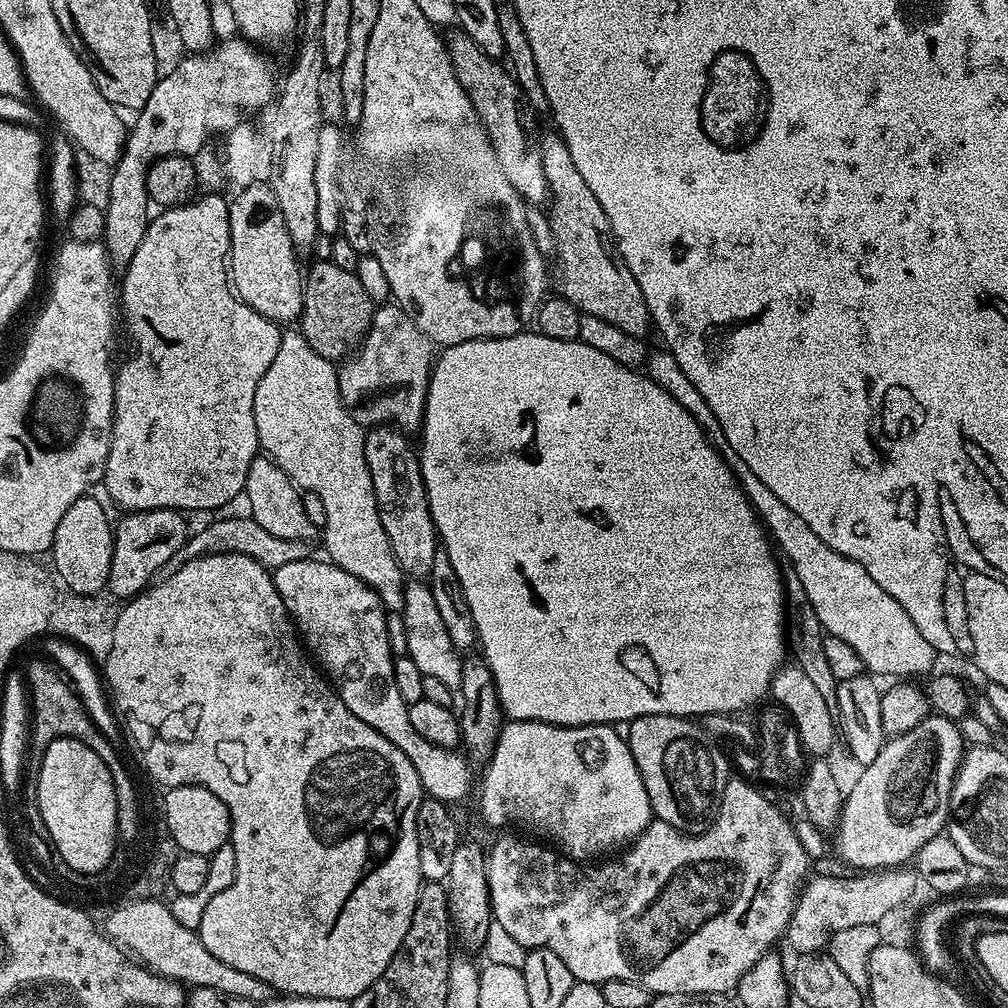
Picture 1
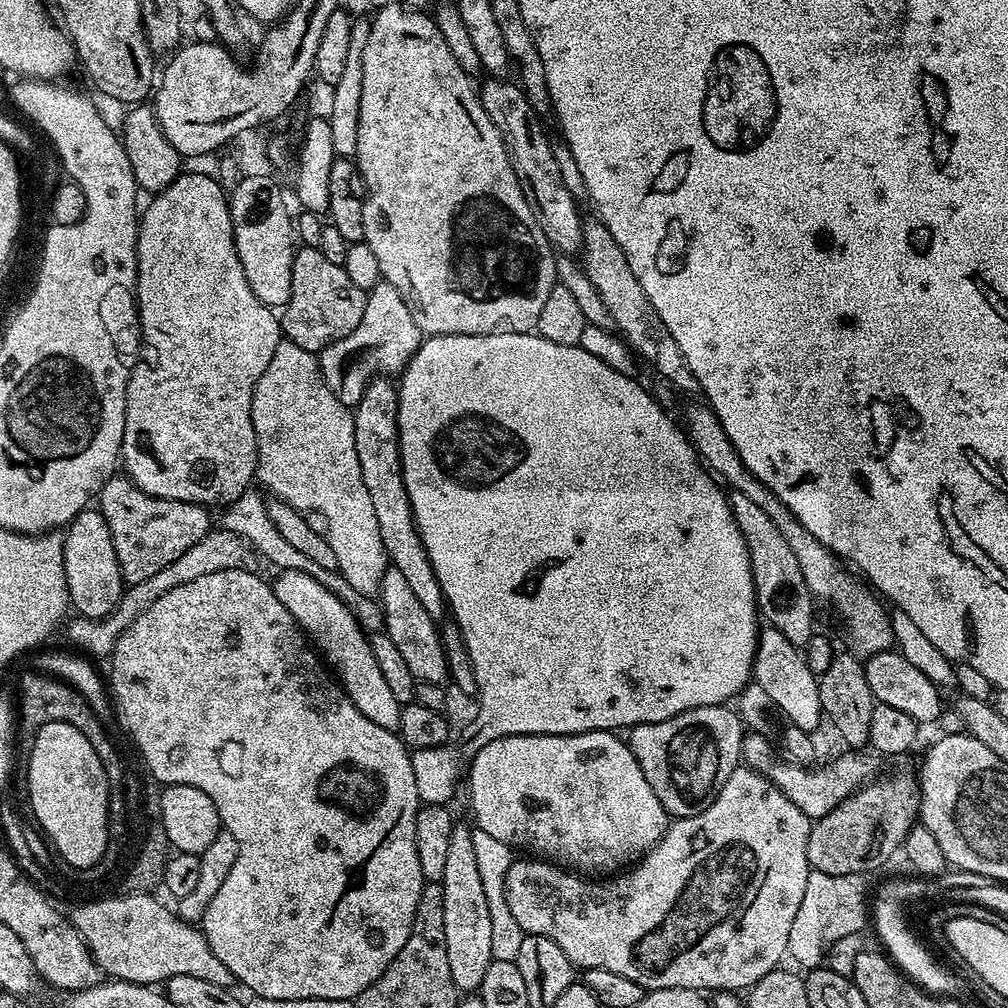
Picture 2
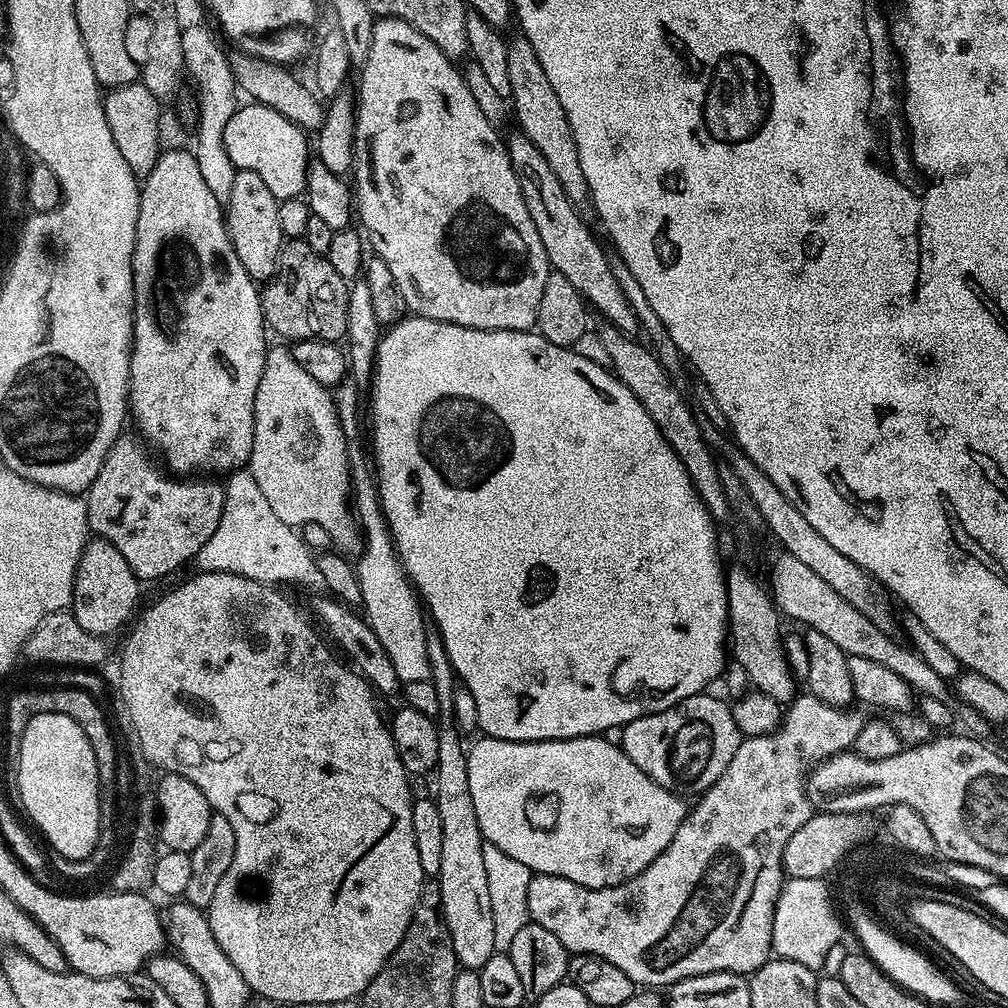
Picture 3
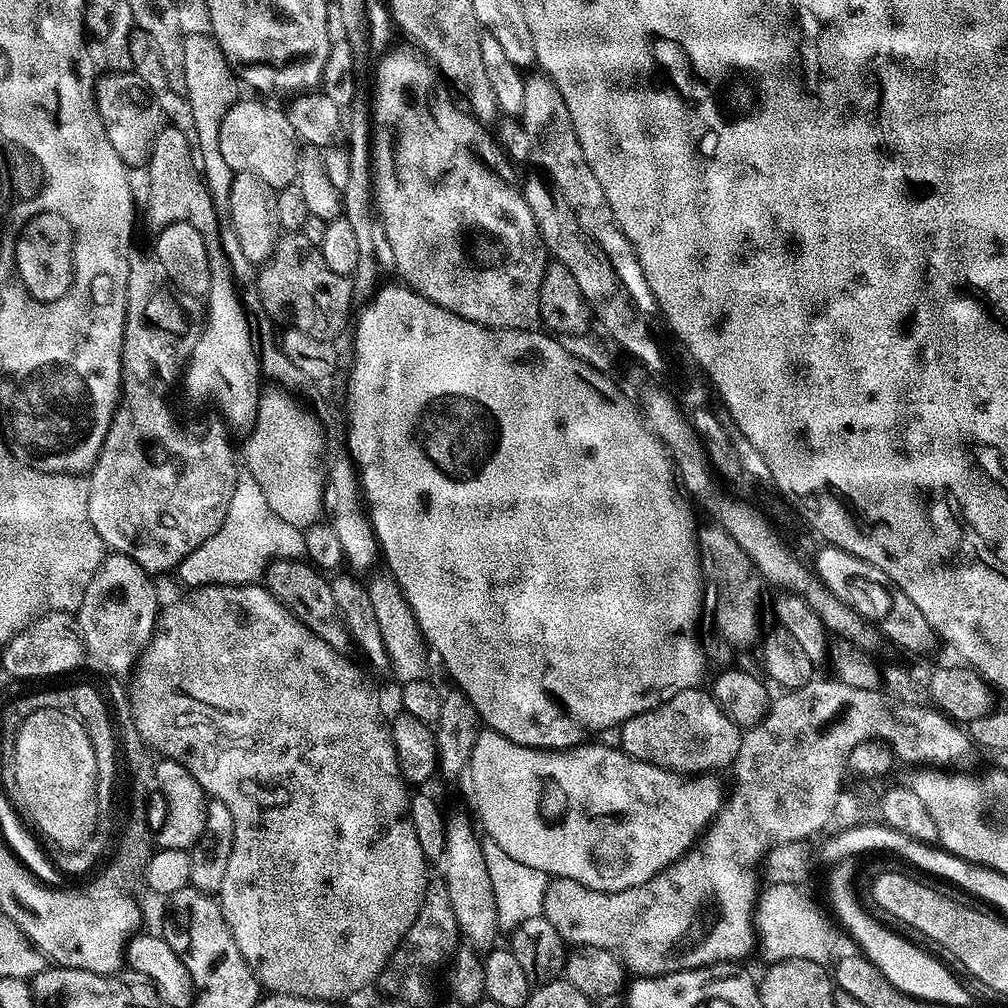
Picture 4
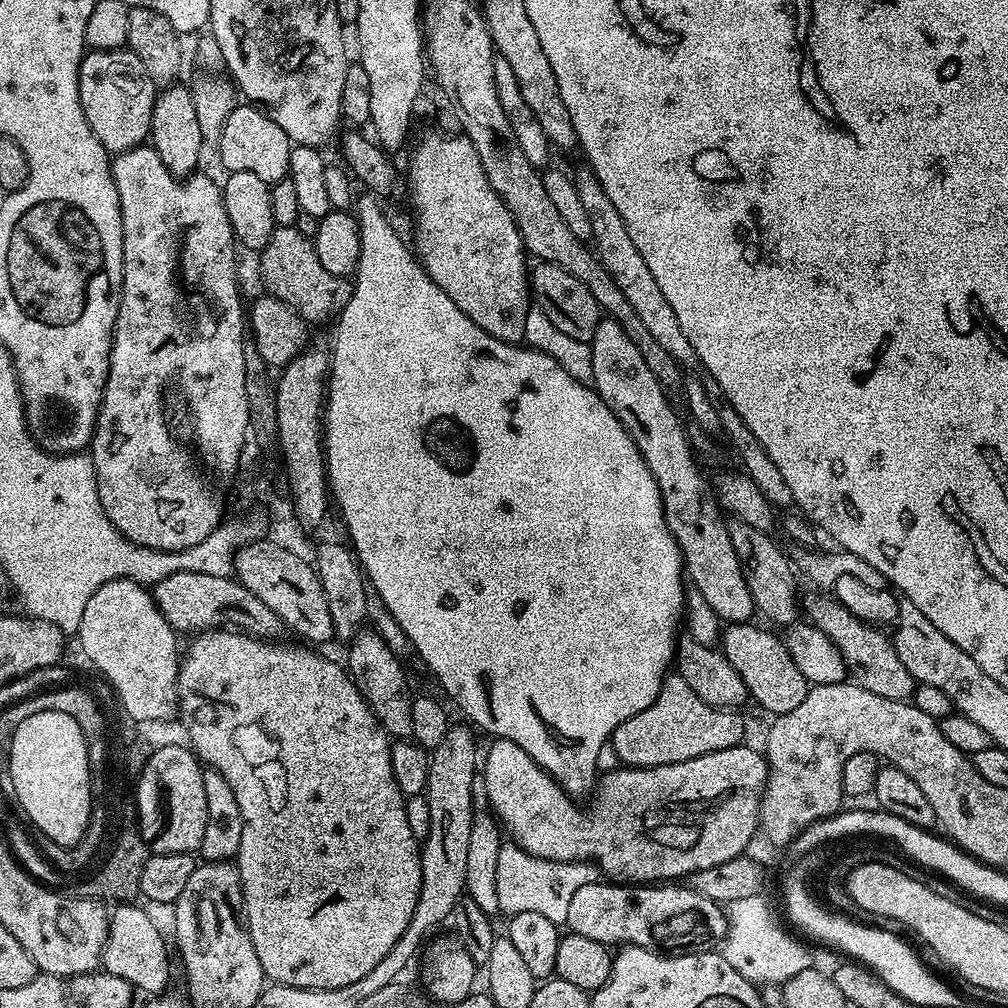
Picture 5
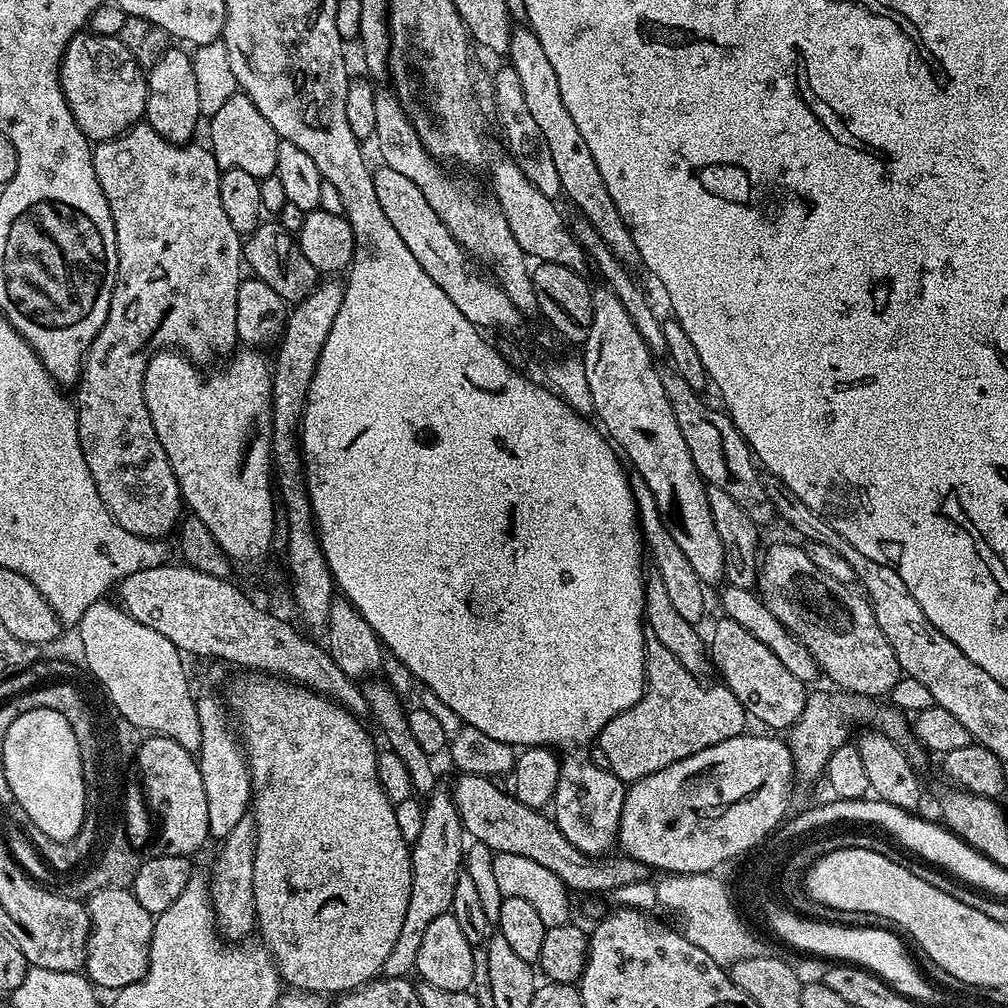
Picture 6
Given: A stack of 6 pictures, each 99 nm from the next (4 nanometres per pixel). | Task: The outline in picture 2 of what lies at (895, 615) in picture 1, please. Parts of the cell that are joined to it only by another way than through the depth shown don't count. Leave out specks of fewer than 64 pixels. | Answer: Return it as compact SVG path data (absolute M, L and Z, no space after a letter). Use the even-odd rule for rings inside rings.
M688 402L684 408L682 427L688 439L692 441L692 446L696 449L696 454L701 461L731 491L741 491L742 494L746 494L759 509L766 512L767 517L774 522L775 526L782 530L783 537L786 538L791 551L795 553L795 559L801 567L806 586L813 597L821 596L822 599L829 600L836 607L836 612L840 615L841 622L844 623L844 632L848 635L849 642L853 644L851 647L864 658L889 651L894 644L891 618L889 609L883 608L885 605L881 597L863 579L857 578L847 567L842 566L838 557L826 546L822 546L822 542L818 542L818 538L814 538L814 534L810 534L810 530L806 530L806 526L798 522L798 518L794 518L792 511L744 465L738 450L734 450L726 430L722 430L722 422L718 422L714 410L704 402Z

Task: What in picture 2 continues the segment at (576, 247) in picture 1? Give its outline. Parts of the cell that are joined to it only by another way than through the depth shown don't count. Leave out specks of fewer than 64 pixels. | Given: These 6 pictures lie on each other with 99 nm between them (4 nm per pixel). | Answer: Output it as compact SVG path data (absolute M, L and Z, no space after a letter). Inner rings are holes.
M596 218L583 225L584 242L582 245L582 267L590 282L602 298L603 305L610 312L615 322L615 331L627 342L637 357L657 372L664 380L669 380L688 398L701 395L700 383L694 374L690 374L690 366L686 366L686 358L682 358L682 350L678 350L678 342L670 335L670 330L658 318L658 310L650 306L650 298L646 298L646 290L638 278L634 278L634 270L630 270L630 262L626 262L626 254L622 254L622 246L614 242L614 234Z

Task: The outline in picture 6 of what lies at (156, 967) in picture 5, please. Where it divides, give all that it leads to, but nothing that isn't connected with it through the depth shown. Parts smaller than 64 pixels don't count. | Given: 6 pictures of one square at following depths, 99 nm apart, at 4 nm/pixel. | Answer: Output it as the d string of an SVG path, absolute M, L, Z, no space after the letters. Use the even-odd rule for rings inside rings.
M103 888L86 901L90 927L83 971L97 989L119 990L138 982L148 972L153 913L144 909L127 888Z

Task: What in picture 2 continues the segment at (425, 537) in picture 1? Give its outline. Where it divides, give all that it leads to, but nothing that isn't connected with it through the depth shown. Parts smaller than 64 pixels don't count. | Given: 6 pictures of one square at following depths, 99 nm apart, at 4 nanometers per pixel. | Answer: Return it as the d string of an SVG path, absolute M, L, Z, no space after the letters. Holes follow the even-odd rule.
M371 380L363 390L363 396L353 409L354 446L358 464L361 466L363 482L373 503L378 532L382 539L384 552L391 567L401 571L414 593L414 598L426 609L426 614L435 621L441 621L446 614L444 595L438 580L434 577L429 556L417 534L415 516L412 513L409 496L406 494L404 479L399 468L399 432L396 426L397 394L395 385L388 382Z

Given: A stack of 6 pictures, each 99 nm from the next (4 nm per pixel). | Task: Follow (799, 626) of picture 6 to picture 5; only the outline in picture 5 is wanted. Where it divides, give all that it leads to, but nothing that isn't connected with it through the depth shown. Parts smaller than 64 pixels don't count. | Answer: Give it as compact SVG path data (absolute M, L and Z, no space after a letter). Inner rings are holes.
M818 594L808 604L807 619L816 625L834 646L838 646L838 654L848 667L848 675L855 683L862 685L870 694L878 694L878 698L891 700L908 700L916 691L916 679L902 666L902 658L898 658L896 647L887 635L883 636L879 627L868 624L855 617L854 614L828 594Z

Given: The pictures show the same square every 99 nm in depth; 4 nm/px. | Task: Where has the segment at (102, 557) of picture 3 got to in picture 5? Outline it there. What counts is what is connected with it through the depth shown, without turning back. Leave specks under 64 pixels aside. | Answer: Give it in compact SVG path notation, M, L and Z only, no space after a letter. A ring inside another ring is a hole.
M114 580L98 586L90 602L86 602L78 639L89 662L101 672L97 673L110 685L114 696L116 691L125 717L141 722L168 720L177 715L178 633L166 622L145 585L133 580Z

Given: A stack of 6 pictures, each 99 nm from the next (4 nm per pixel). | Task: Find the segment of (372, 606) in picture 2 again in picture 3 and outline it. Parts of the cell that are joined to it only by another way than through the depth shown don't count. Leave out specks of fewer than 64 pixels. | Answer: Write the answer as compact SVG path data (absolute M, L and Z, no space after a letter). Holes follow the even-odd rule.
M237 470L227 477L224 484L224 513L218 522L218 530L198 550L194 558L195 567L202 572L229 572L245 576L251 580L256 580L259 584L271 584L273 586L284 586L280 584L302 584L306 588L326 589L326 578L322 578L322 570L318 570L316 556L312 549L306 546L303 535L297 529L292 528L266 502L266 497L262 495L262 489L258 482L254 482L254 474L247 470Z

